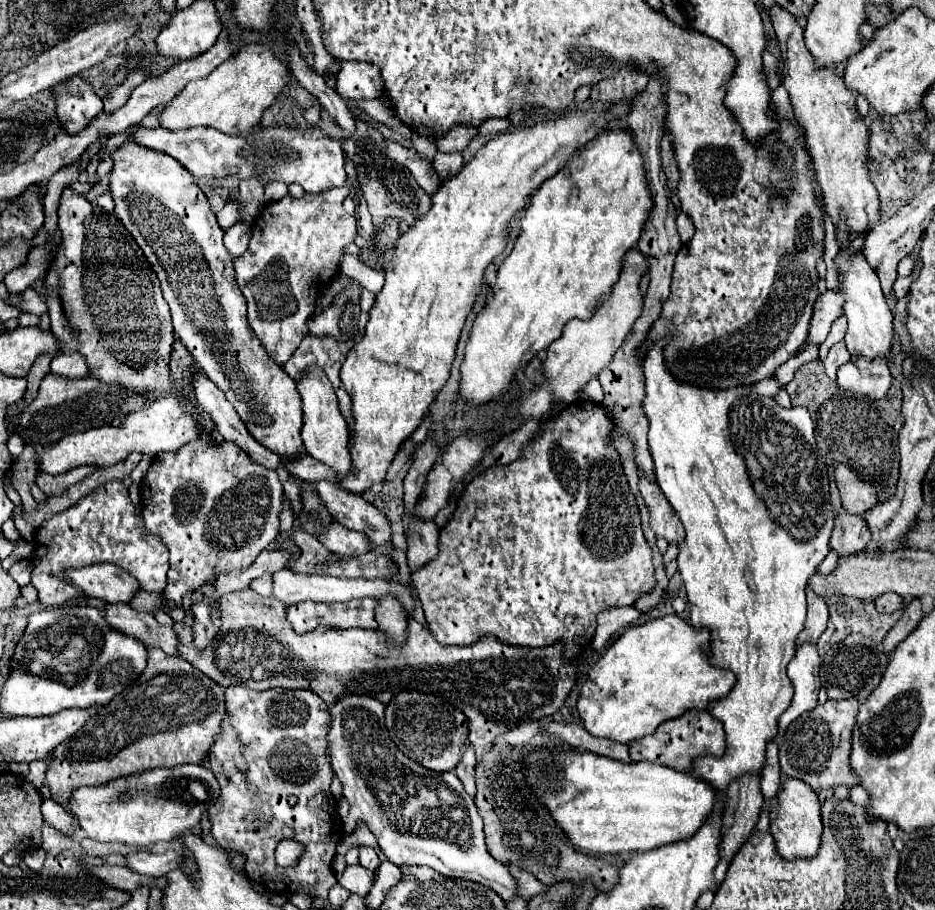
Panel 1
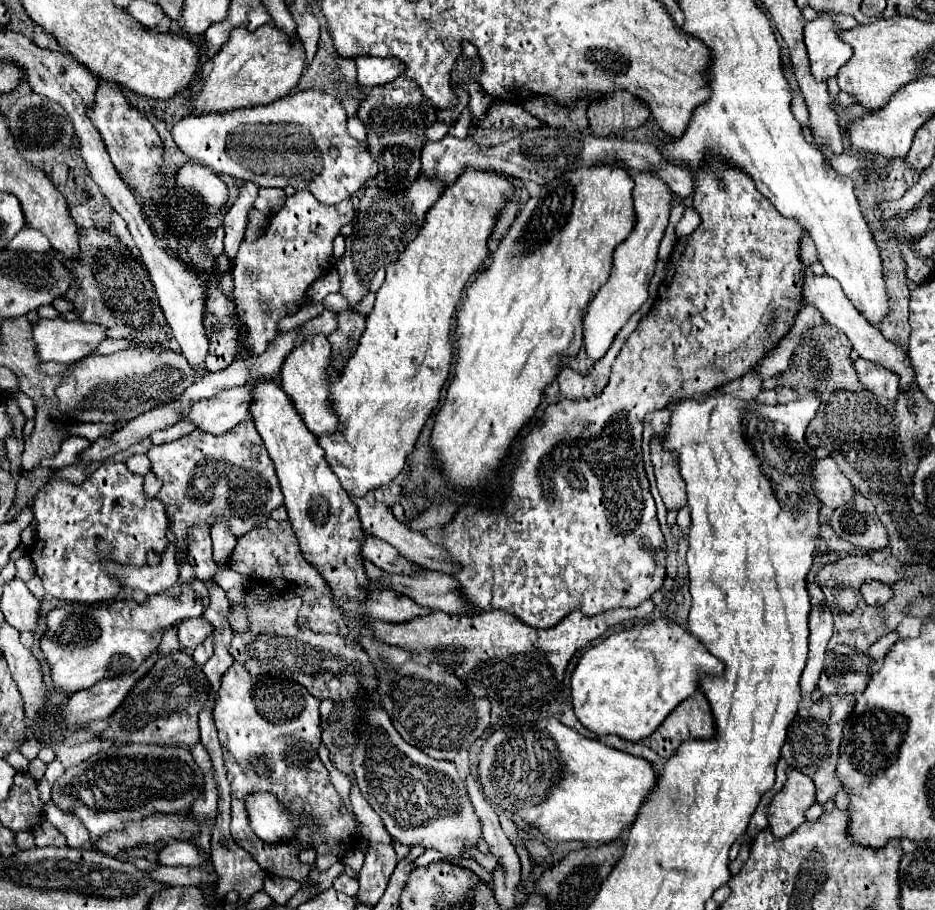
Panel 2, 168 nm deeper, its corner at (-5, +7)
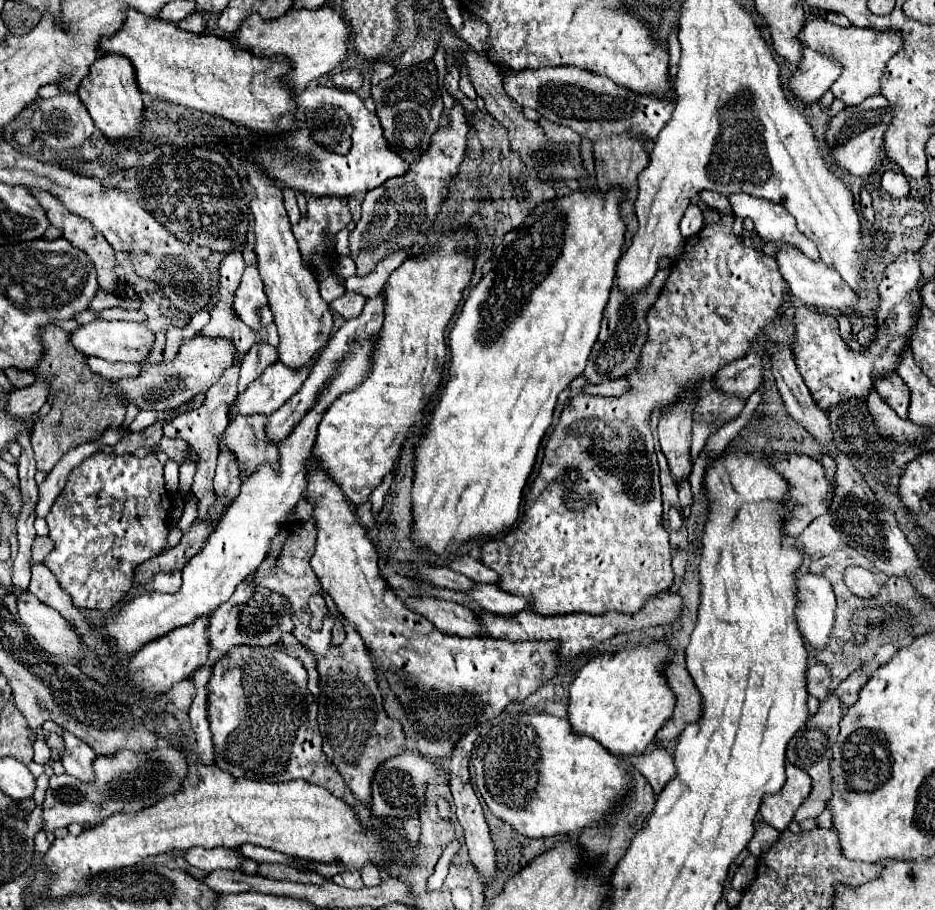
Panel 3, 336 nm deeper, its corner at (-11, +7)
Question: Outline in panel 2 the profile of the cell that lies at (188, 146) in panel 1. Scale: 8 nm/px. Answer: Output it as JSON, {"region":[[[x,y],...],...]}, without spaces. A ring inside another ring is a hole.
{"region":[[[305,90],[297,94],[293,92],[267,106],[241,108],[235,112],[225,112],[225,114],[201,114],[201,116],[189,114],[173,126],[171,136],[183,154],[187,154],[193,162],[213,168],[215,174],[233,176],[239,180],[251,180],[253,184],[261,188],[291,186],[295,190],[309,190],[319,202],[337,204],[345,198],[351,198],[377,172],[377,164],[375,160],[371,160],[371,154],[367,152],[365,142],[355,140],[355,148],[351,144],[347,144],[347,148],[335,146],[335,144],[327,148],[325,144],[319,144],[319,146],[313,144],[313,140],[323,134],[349,134],[345,124],[347,124],[347,114],[345,114],[343,104],[337,98],[333,98],[327,92]]]}

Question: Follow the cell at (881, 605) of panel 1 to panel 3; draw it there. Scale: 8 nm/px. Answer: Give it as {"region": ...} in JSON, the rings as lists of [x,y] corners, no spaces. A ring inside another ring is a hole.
{"region":[[[849,566],[843,576],[845,586],[859,598],[873,598],[879,592],[879,584],[873,578],[873,572],[859,566]]]}

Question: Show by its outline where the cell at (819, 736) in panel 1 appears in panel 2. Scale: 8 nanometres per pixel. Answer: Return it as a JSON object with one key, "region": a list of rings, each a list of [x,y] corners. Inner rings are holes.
{"region":[[[823,696],[817,702],[807,702],[805,708],[799,708],[791,728],[787,730],[787,740],[781,750],[781,756],[787,764],[803,774],[807,774],[817,786],[817,802],[827,802],[833,798],[843,786],[835,774],[839,762],[839,746],[843,740],[843,726],[849,714],[853,712],[855,696]]]}

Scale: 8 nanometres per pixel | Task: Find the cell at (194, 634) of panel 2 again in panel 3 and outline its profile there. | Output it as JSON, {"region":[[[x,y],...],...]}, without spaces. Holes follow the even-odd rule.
{"region":[[[241,582],[233,592],[233,596],[211,614],[211,626],[207,628],[207,636],[211,642],[209,660],[211,662],[219,660],[235,646],[245,646],[245,644],[273,646],[281,640],[285,632],[293,632],[293,628],[295,628],[293,608],[283,594],[267,590],[265,586],[259,584]]]}

